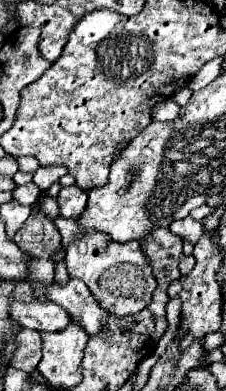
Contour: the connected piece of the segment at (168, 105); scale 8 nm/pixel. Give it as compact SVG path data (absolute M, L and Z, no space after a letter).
M168 99L168 101L162 101L162 103L158 103L158 107L154 107L154 121L174 121L176 119L176 115L178 115L178 111L180 111L180 105L178 103L174 103L172 99Z

